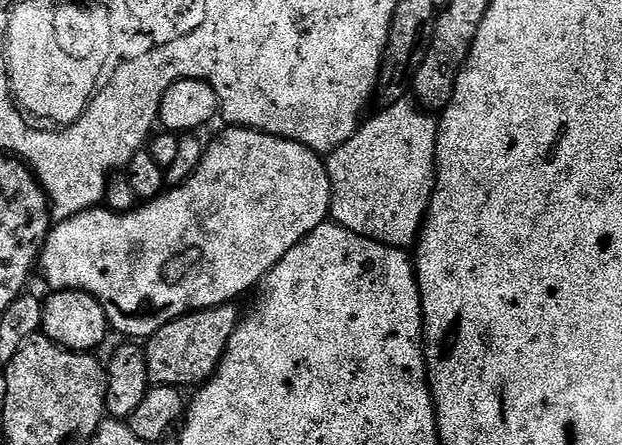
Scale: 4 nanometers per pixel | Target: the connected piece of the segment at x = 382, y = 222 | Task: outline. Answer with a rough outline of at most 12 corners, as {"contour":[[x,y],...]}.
{"contour":[[409,97],[328,156],[331,219],[409,249],[438,120]]}

